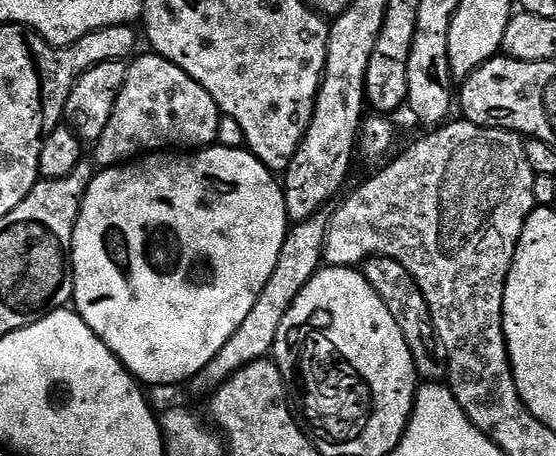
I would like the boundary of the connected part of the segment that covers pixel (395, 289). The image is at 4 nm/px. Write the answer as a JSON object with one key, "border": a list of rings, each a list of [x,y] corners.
{"border":[[[374,257],[368,260],[363,273],[375,289],[375,293],[383,297],[383,305],[391,309],[391,317],[395,317],[399,329],[403,329],[403,337],[411,349],[411,357],[418,376],[425,381],[444,380],[447,375],[447,364],[444,358],[439,357],[439,340],[437,330],[433,328],[431,309],[413,274],[405,270],[400,259],[392,257]]]}

